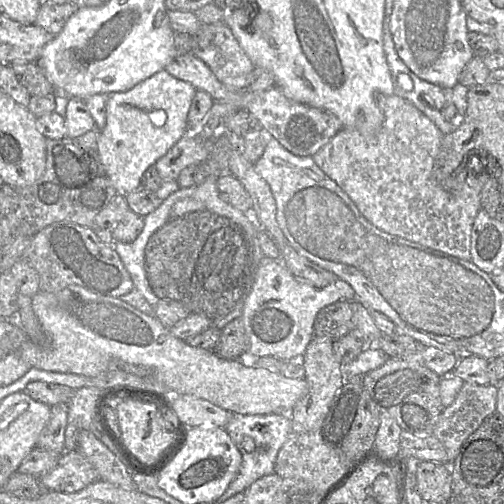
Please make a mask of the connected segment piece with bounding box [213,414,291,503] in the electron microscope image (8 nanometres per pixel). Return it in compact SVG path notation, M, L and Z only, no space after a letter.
M232 414L224 428L240 451L242 462L237 475L226 491L213 503L222 503L243 492L257 479L274 473L277 454L291 433L291 421L288 414Z

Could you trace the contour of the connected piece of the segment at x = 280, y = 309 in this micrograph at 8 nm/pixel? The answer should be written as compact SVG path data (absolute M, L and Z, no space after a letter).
M264 256L255 273L240 317L246 332L248 358L273 357L279 360L298 360L314 336L314 322L318 312L337 301L355 300L353 288L341 279L316 288L295 278L281 259Z

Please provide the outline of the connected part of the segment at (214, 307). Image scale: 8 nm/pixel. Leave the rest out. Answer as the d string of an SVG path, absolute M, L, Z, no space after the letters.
M206 209L170 218L152 234L145 247L145 271L154 294L159 299L175 300L183 304L190 314L203 315L211 321L219 320L233 310L249 278L251 264L252 247L244 228Z

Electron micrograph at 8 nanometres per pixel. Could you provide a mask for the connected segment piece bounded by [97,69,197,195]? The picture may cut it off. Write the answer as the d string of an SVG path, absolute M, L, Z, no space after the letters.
M165 69L138 83L130 90L108 95L106 104L106 121L99 133L97 154L119 195L126 195L140 188L142 175L154 167L184 135L187 134L187 117L197 89L188 82L179 80Z

